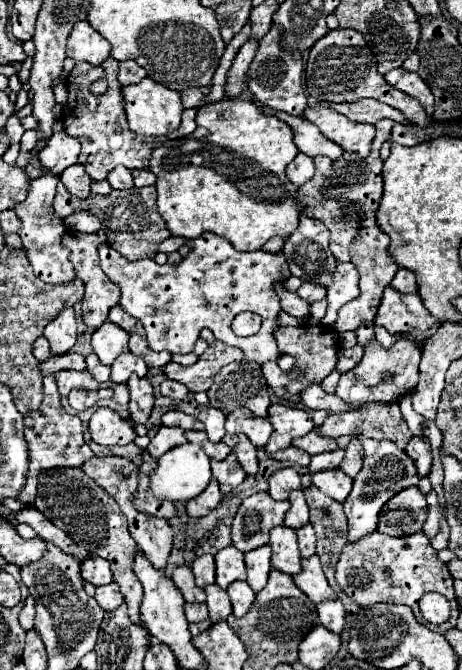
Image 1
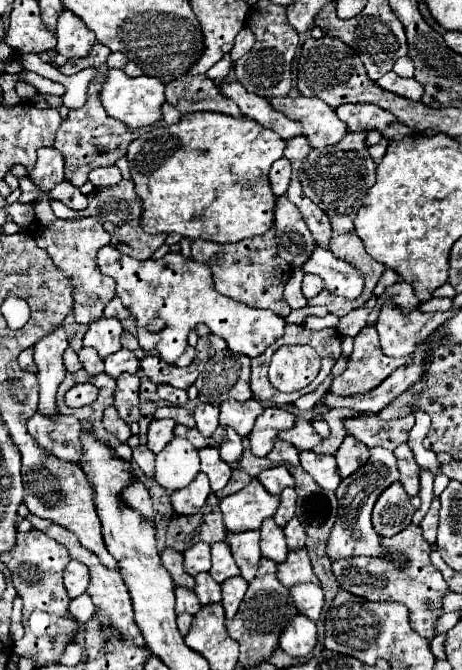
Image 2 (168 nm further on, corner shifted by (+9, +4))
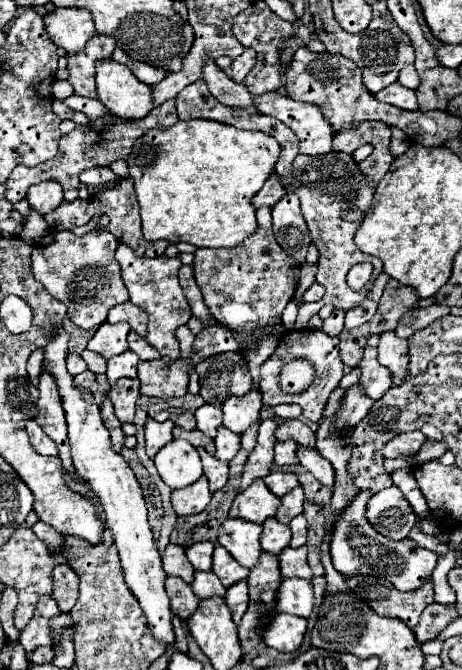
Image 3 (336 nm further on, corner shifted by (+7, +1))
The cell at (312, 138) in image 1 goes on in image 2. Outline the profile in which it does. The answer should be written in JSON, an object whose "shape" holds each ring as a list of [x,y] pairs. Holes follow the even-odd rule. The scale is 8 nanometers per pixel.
{"shape":[[[221,82],[217,88],[225,98],[231,98],[247,118],[259,122],[265,128],[275,130],[283,140],[291,138],[291,134],[301,134],[299,122],[293,122],[287,116],[273,110],[265,98],[247,92],[239,82]]]}

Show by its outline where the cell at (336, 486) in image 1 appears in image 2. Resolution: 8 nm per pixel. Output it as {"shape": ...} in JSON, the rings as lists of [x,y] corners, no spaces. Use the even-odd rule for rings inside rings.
{"shape":[[[303,450],[299,452],[299,456],[303,470],[307,470],[315,478],[315,482],[319,482],[319,486],[323,486],[325,490],[337,490],[341,478],[337,472],[335,456],[315,454],[313,450]]]}

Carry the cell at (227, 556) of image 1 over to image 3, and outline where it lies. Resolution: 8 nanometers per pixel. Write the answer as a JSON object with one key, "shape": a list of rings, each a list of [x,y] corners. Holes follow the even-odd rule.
{"shape":[[[215,545],[215,553],[213,553],[213,571],[217,573],[217,577],[221,579],[221,583],[225,587],[231,587],[233,583],[241,581],[241,579],[247,579],[249,575],[249,569],[241,567],[233,555],[221,547],[221,545]]]}

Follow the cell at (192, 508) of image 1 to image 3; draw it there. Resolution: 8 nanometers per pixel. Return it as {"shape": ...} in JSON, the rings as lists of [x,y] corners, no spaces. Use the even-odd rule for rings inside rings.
{"shape":[[[201,477],[193,485],[185,489],[177,489],[171,493],[171,503],[177,515],[195,515],[201,513],[211,501],[211,491],[207,479]]]}

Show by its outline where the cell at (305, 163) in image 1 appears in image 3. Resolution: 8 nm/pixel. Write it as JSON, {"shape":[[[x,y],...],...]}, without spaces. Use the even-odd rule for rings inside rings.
{"shape":[[[273,173],[273,175],[265,181],[265,185],[261,187],[261,191],[253,197],[253,205],[255,205],[255,207],[263,207],[263,205],[273,207],[273,205],[275,205],[277,201],[281,201],[285,195],[287,195],[287,189],[281,185],[279,177]]]}

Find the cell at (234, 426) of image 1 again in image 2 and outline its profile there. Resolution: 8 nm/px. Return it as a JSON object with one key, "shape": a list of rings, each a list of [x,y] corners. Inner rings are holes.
{"shape":[[[233,398],[225,400],[221,404],[221,424],[233,428],[235,432],[239,432],[241,436],[249,436],[257,416],[263,412],[263,404],[257,402],[255,398],[247,400],[247,402],[237,402]]]}

